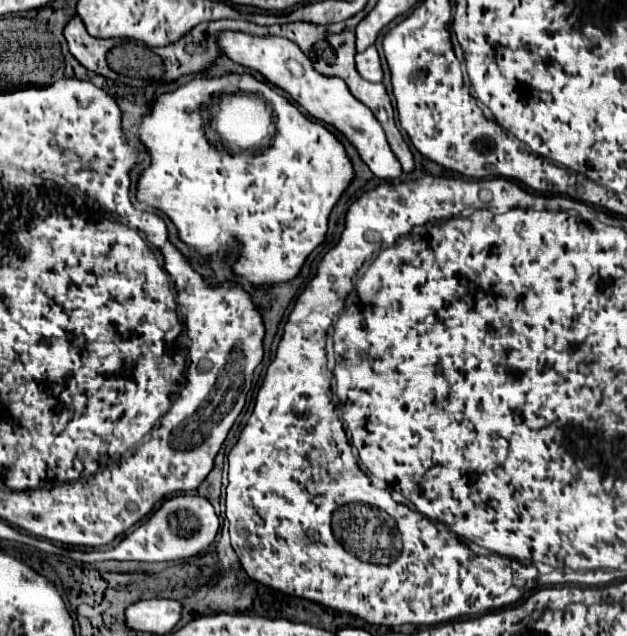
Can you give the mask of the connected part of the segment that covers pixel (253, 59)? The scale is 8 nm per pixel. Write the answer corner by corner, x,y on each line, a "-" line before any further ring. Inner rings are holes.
224,31
220,33
220,49
226,57
230,57
234,63
258,71
264,75
272,85
286,91
298,105
302,105
314,119
332,125
336,131
340,131
352,147
358,151
360,159
370,167
370,171
380,179
398,179
402,173
402,167
394,153
390,151
390,145
386,141
384,129
372,115
372,111
360,103
346,83
336,77
324,77
318,71
314,71
312,61
302,55
302,51
292,45
288,39
280,37
254,37
244,33
232,33

